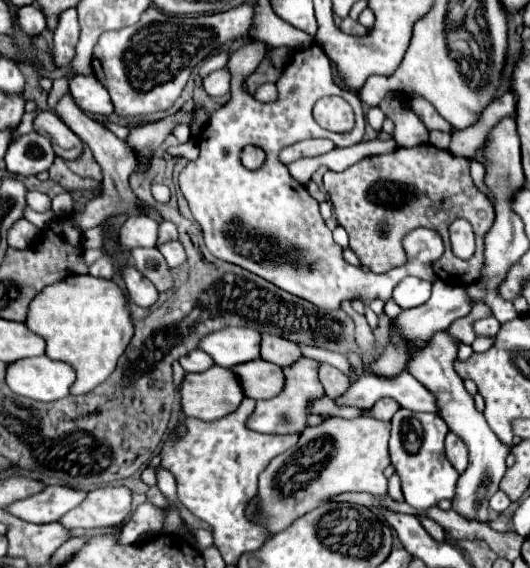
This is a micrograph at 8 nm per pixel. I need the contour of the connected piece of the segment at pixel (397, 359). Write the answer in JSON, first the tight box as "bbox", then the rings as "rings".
{"bbox":[370,345,408,377],"rings":[[[388,345],[388,347],[386,347],[386,353],[384,353],[382,357],[376,357],[376,359],[372,361],[370,369],[372,369],[372,373],[376,373],[376,375],[392,377],[392,375],[404,371],[406,359],[408,359],[408,351],[406,351],[406,349],[394,349],[392,345]]]}

